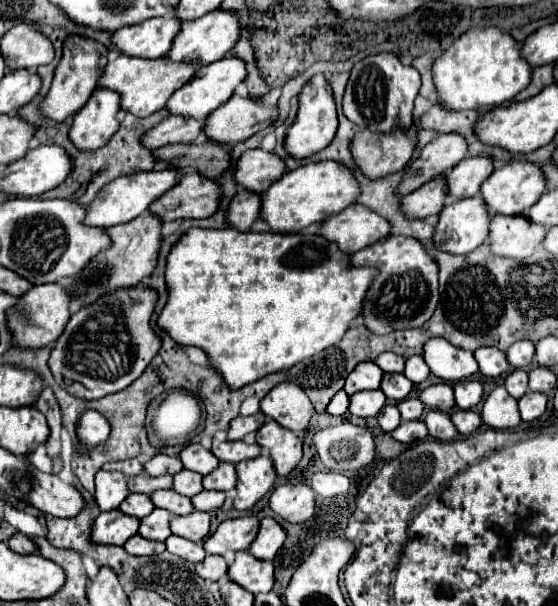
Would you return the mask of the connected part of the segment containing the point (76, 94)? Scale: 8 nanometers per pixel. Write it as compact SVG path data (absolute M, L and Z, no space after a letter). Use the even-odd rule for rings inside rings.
M68 36L64 40L62 60L56 66L56 72L54 72L52 88L50 88L48 96L44 98L44 102L40 104L44 116L52 118L56 122L64 122L70 116L74 116L88 102L90 94L94 92L94 88L96 88L96 84L98 84L98 80L104 72L104 66L108 62L106 56L108 56L108 48L102 46L100 42L88 40L84 36Z

